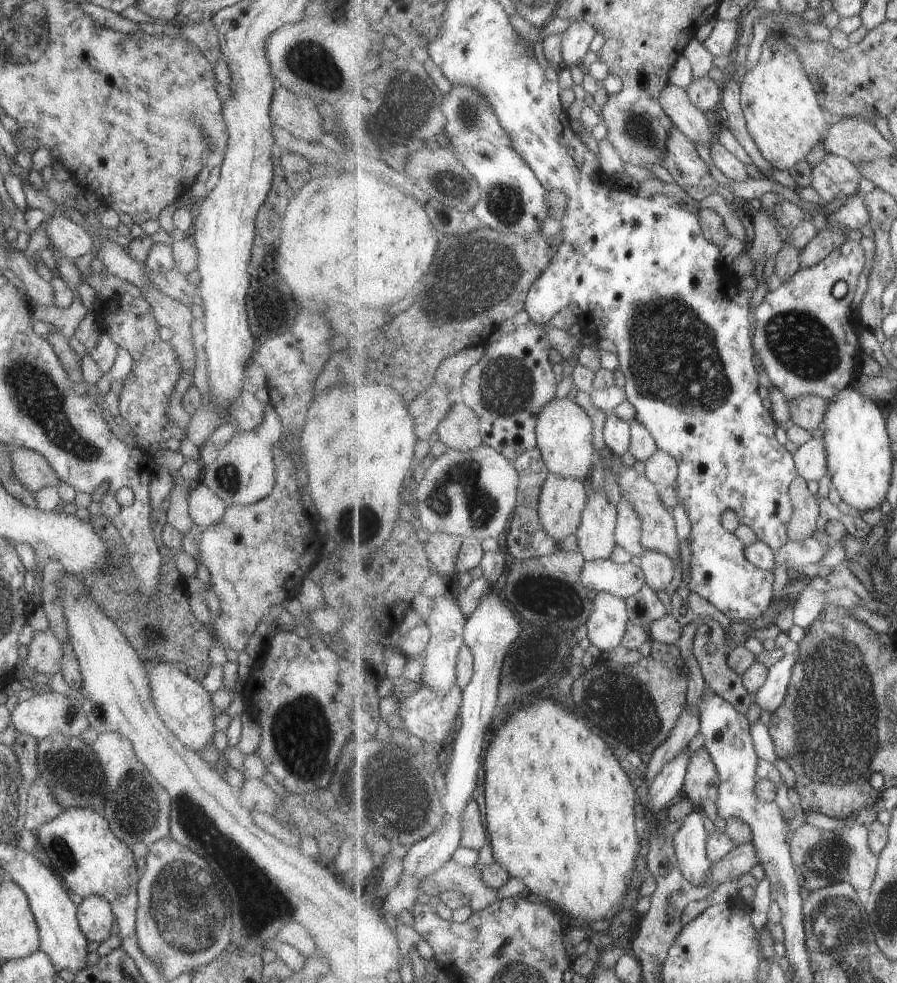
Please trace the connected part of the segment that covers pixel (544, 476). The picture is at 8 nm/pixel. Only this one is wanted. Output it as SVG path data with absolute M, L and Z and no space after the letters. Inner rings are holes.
M540 447L529 450L515 462L521 471L521 485L519 488L519 501L515 510L513 523L507 537L508 549L516 561L542 558L560 551L560 542L554 540L540 516L540 503L544 485L551 475L548 463L545 461Z

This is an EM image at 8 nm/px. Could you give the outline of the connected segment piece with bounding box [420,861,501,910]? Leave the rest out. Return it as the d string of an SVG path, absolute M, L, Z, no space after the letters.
M450 861L436 874L424 878L420 884L420 890L429 896L439 896L444 892L460 891L472 900L473 910L484 909L495 902L500 901L500 890L494 890L484 880L484 868L478 864L470 868Z

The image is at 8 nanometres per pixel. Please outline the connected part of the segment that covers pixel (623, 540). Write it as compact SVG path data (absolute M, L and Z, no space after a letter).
M621 494L619 505L619 522L616 530L618 544L624 547L632 555L641 555L645 552L643 544L644 524L638 510L632 506L630 500Z

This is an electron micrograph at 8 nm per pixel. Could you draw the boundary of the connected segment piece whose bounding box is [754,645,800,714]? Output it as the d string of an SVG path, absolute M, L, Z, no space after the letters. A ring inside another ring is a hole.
M796 645L784 660L770 669L766 684L755 694L754 699L762 713L776 714L782 708L782 704L786 702L798 660L800 660L800 647Z

